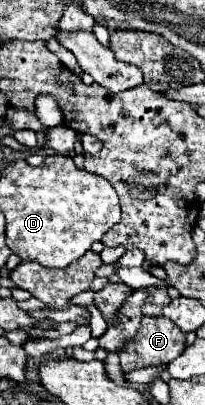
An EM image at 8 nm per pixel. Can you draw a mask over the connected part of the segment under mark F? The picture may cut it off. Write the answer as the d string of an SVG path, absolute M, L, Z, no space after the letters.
M143 317L137 335L119 351L121 369L133 371L141 367L169 365L185 351L185 333L167 317Z

